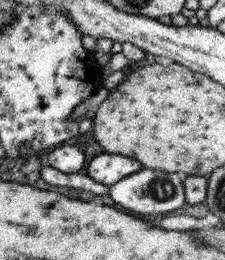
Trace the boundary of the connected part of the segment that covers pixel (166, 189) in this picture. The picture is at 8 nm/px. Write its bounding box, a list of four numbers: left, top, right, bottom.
[106,170,184,215]

